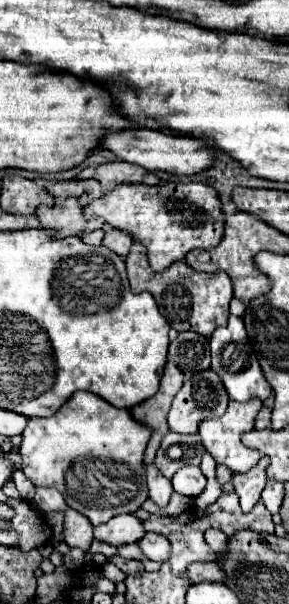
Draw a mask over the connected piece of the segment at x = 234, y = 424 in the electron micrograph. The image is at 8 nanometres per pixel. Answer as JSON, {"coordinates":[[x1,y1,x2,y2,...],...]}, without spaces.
{"coordinates":[[250,399,248,403,236,403,236,401,230,401,228,403,228,409,222,417,216,417,216,419,206,419,204,423,200,423,200,437,202,437,202,445,206,447,206,451,214,457,214,461,218,465,226,465,232,473,246,473,248,469,254,467,254,463,260,459,258,451,252,451,248,449,246,445,242,445,242,433,246,431,252,431,254,429,254,419,256,419,256,413,260,411,262,403,260,399]]}

